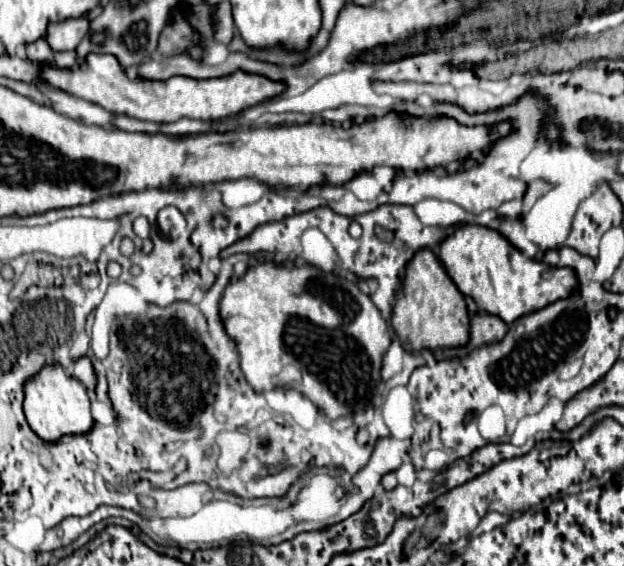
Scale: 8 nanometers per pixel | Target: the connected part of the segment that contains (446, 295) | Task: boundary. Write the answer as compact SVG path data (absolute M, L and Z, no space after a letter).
M420 250L408 264L404 286L396 296L392 328L400 342L410 344L412 352L432 348L460 348L470 340L470 316L464 296L446 274L442 262L432 250Z

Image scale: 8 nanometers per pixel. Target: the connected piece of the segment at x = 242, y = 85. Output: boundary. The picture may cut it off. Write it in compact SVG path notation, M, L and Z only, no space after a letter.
M88 54L84 70L42 66L42 76L58 90L100 104L108 112L164 124L176 122L180 118L202 122L216 120L220 116L230 116L240 112L242 108L270 100L284 90L282 82L272 82L264 76L248 76L246 72L234 72L232 76L220 76L212 80L192 80L186 76L174 76L166 82L146 82L140 78L134 78L134 82L130 82L112 54Z

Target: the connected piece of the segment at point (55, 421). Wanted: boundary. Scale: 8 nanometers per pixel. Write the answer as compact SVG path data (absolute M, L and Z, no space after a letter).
M54 364L52 368L42 368L34 378L26 382L24 388L24 412L30 428L50 444L56 444L64 436L88 434L94 426L94 418L90 412L90 398L86 388L72 376L68 376L62 366Z

